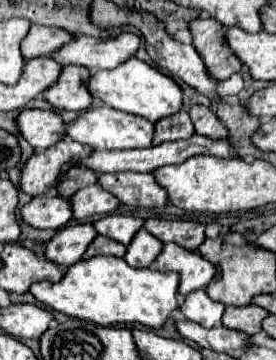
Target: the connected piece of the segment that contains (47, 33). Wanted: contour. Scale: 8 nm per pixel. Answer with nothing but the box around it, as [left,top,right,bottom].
[21,25,75,59]

